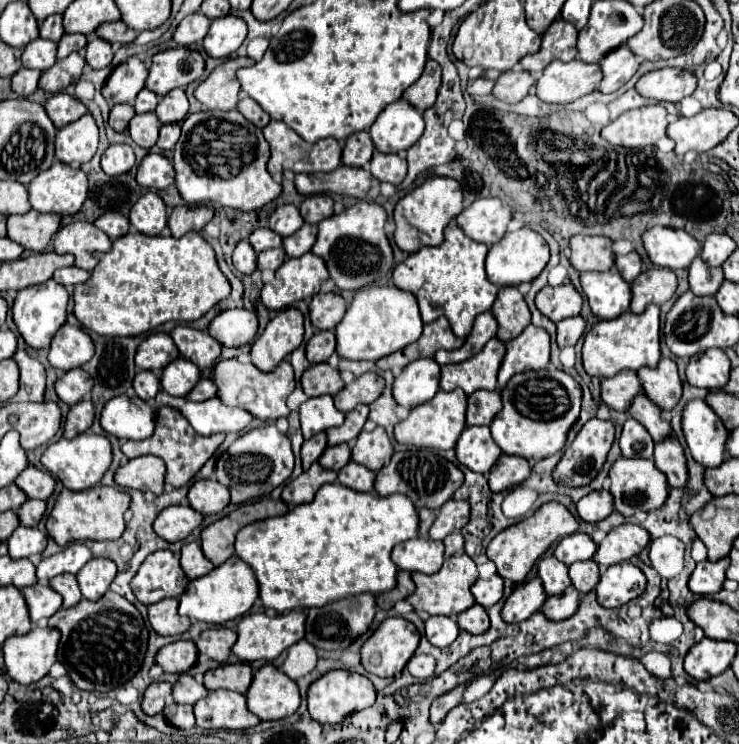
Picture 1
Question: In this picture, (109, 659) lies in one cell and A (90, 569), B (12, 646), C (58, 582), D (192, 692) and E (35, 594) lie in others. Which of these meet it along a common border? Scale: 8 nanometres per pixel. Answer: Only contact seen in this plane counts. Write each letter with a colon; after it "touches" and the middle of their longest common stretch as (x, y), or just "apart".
A: touches (95, 600)
B: touches (59, 640)
C: touches (73, 605)
D: apart
E: touches (55, 612)

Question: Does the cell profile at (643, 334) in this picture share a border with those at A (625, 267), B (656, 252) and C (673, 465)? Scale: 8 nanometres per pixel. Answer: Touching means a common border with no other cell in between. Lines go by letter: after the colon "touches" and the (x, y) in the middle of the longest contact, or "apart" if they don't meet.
A: apart
B: apart
C: apart

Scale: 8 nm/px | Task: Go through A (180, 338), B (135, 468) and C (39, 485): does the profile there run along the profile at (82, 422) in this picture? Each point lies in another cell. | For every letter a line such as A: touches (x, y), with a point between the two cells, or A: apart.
A: apart
B: apart
C: apart

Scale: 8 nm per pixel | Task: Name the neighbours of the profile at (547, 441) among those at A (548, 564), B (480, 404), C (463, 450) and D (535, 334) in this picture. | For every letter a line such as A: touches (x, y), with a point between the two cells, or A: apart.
A: apart
B: touches (501, 407)
C: touches (494, 440)
D: touches (523, 371)

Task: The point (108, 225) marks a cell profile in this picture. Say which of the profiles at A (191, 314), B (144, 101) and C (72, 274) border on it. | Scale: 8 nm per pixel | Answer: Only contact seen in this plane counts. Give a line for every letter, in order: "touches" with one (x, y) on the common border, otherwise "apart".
A: touches (122, 234)
B: apart
C: apart

